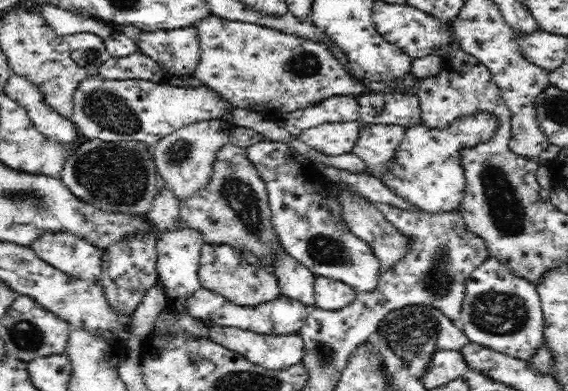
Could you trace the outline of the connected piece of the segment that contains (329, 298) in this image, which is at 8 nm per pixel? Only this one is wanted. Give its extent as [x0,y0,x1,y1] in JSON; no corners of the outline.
[315,276,355,310]

